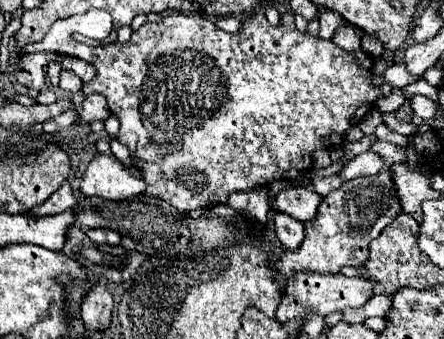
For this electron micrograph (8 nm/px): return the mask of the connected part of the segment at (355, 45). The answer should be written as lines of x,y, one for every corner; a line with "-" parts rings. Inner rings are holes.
351,23
341,25
341,27
335,31
335,35
333,35
331,41
333,41
335,45
339,45
341,49
345,49
345,51
357,51
357,49
361,47
359,35
355,33
355,27
353,27

